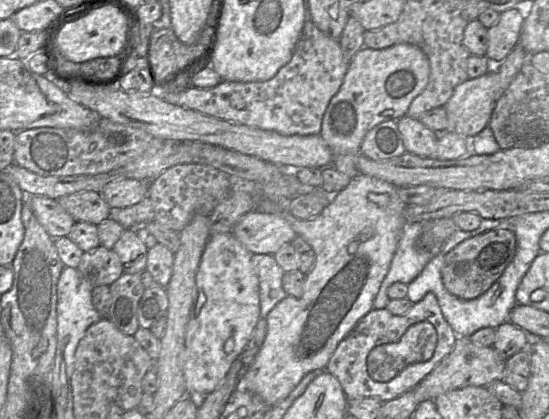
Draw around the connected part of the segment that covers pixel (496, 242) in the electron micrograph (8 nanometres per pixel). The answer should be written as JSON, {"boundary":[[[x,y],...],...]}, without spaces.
{"boundary":[[[509,226],[498,227],[464,240],[445,256],[442,281],[446,290],[461,300],[473,300],[490,289],[515,256],[516,236]]]}

